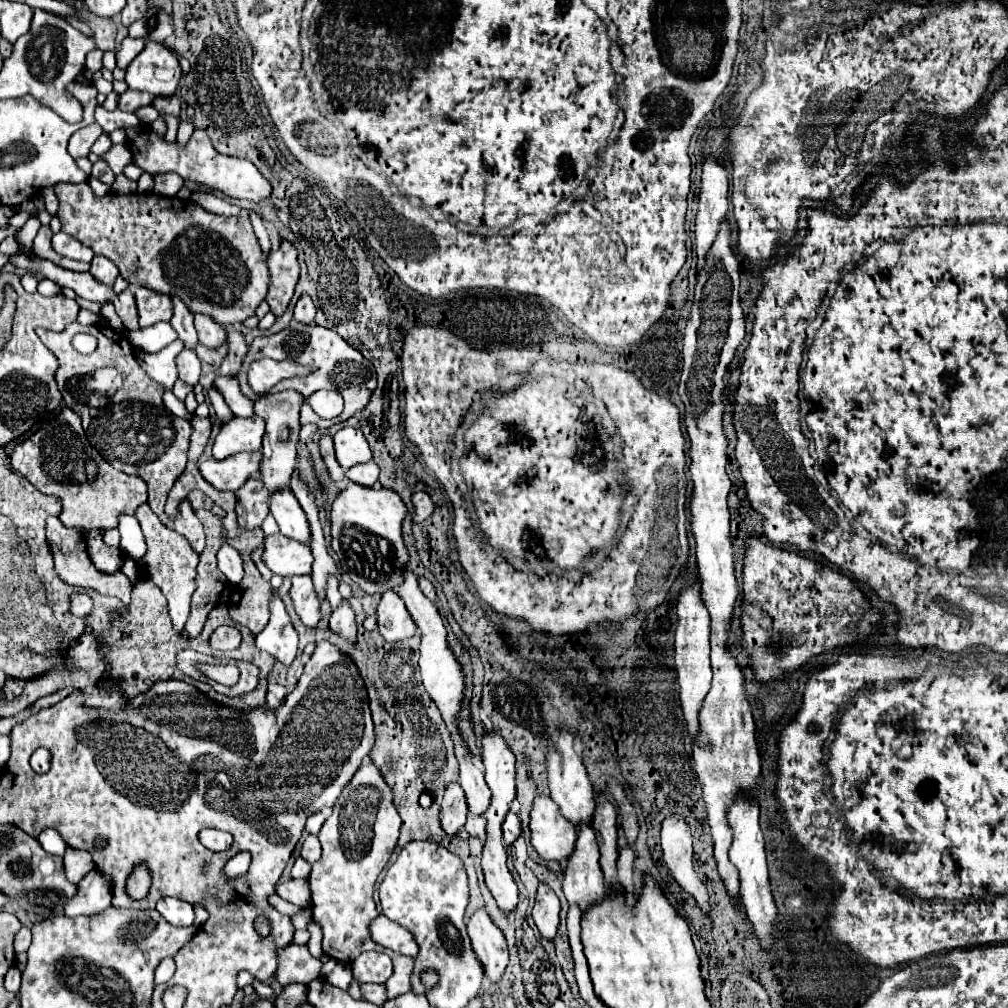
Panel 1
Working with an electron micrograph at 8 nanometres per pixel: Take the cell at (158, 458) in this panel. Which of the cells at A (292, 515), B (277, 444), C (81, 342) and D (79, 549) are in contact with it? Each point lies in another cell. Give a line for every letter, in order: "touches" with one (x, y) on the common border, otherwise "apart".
A: apart
B: apart
C: touches (82, 352)
D: apart

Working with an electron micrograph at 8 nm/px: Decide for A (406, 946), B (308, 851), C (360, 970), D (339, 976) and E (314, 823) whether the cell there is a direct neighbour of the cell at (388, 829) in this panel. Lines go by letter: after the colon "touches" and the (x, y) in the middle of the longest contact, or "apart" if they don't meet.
A: touches (386, 946)
B: touches (320, 849)
C: touches (379, 952)
D: touches (340, 960)
E: touches (321, 826)

